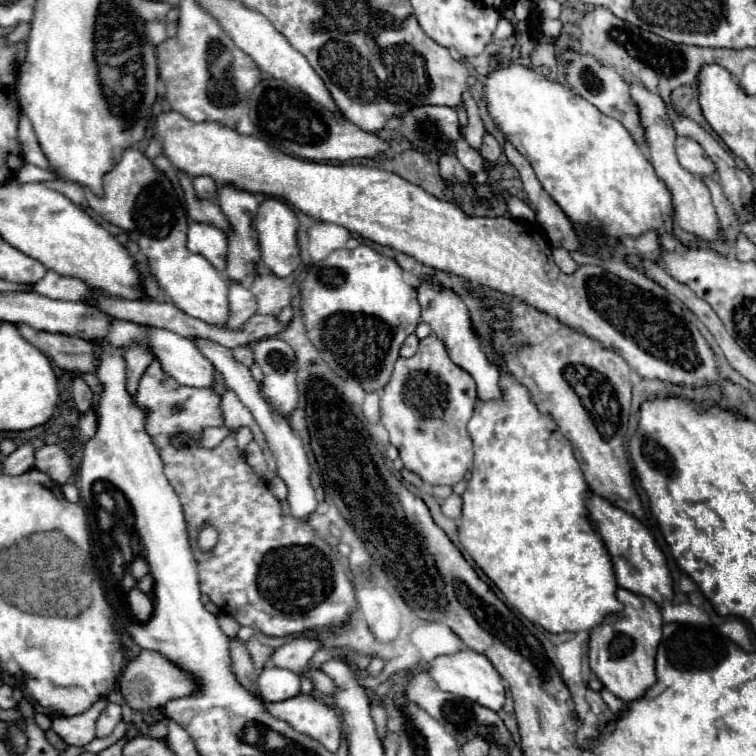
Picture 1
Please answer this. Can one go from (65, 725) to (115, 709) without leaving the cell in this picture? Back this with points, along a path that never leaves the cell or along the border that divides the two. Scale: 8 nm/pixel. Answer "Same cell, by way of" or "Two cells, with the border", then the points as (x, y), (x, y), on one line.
Two cells, with the border (96, 737), (97, 718), (99, 717), (99, 714), (103, 711), (103, 708), (105, 708), (105, 706), (108, 704), (108, 702)

